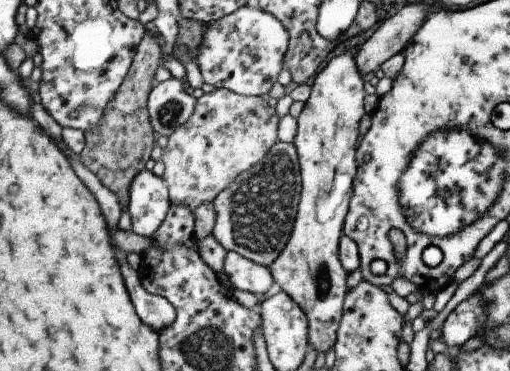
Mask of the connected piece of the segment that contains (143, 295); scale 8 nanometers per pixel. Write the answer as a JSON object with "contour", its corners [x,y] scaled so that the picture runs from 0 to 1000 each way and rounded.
{"contour":[[[227,671],[227,687],[231,709],[237,709],[237,736],[245,747],[249,784],[269,833],[269,849],[276,854],[276,865],[284,865],[284,876],[292,876],[312,900],[318,887],[345,863],[341,822],[320,798],[290,787],[280,774],[271,733],[255,722],[249,701],[243,698],[249,685]]]}

